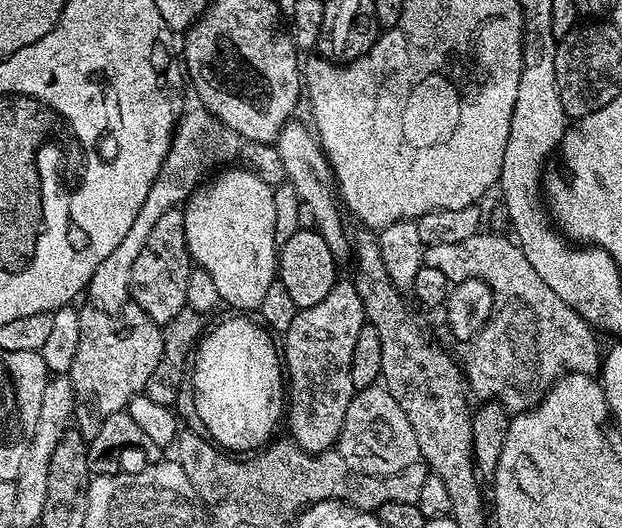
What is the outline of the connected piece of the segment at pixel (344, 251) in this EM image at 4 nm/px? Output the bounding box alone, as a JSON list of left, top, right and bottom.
[274,121,352,265]

